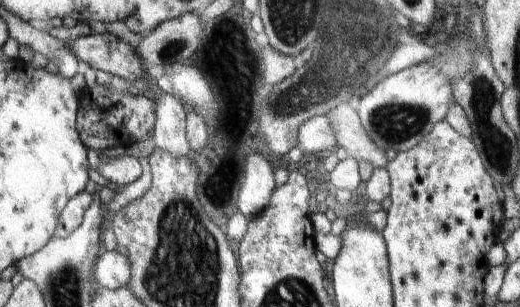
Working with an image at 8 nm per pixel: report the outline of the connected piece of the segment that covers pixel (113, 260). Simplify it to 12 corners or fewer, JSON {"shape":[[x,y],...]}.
{"shape":[[116,251],[100,256],[95,288],[116,290],[131,279],[129,260]]}

